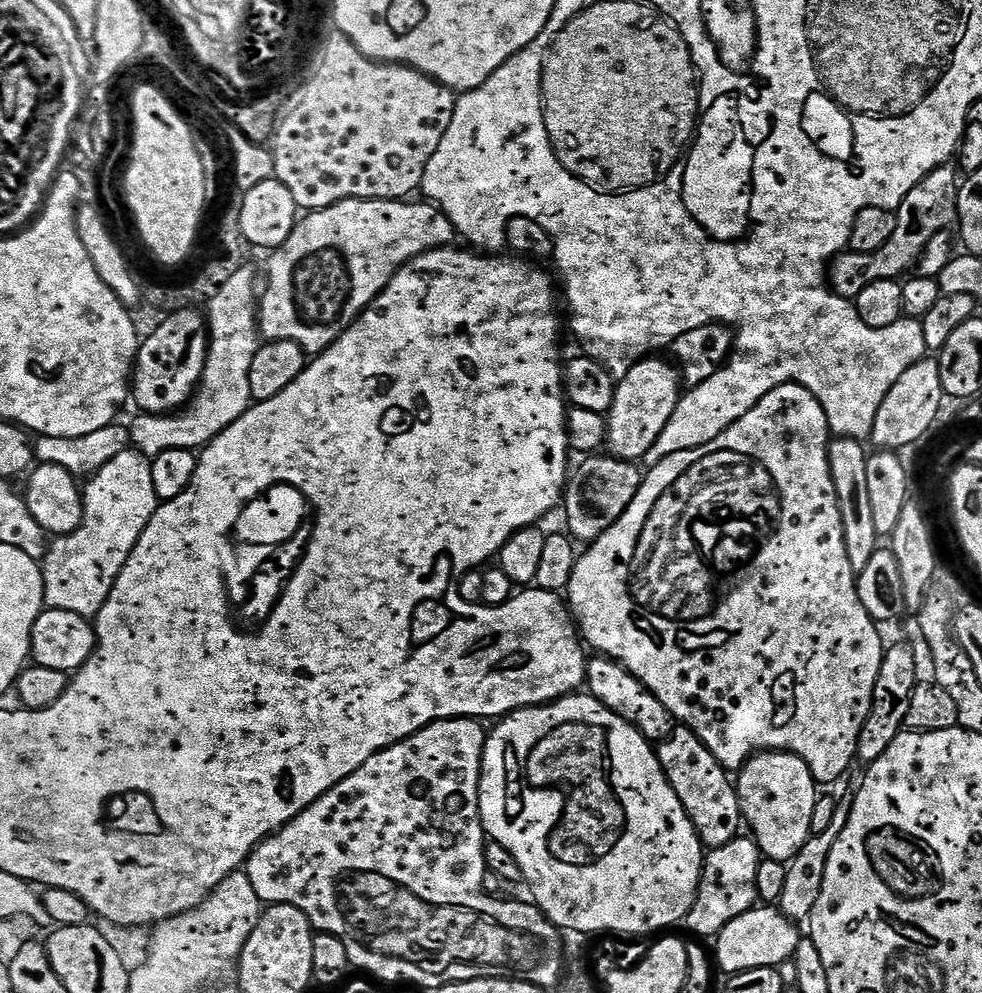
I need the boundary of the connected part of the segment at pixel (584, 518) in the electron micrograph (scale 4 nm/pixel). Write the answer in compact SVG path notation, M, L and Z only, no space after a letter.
M594 454L587 457L571 473L562 498L567 531L575 541L589 544L598 539L622 516L626 506L633 502L640 489L643 473L631 461L617 460L610 454Z

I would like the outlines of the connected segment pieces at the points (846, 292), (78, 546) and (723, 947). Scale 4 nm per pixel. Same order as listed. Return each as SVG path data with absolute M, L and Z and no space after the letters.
M951 163L941 164L939 168L933 170L918 186L914 186L914 190L910 190L910 194L906 194L906 198L900 203L899 208L895 209L896 225L894 226L894 234L890 234L890 242L886 242L886 246L882 246L882 250L874 250L867 254L845 250L835 260L831 261L831 291L842 298L855 301L856 296L862 294L862 290L866 290L866 286L870 286L870 282L900 280L905 274L911 273L917 267L930 240L939 232L949 231L957 223L956 193L958 191L958 179L956 180L956 176L958 177L957 169Z
M135 450L124 451L91 475L83 485L82 495L84 513L78 530L65 536L55 537L47 545L44 553L42 561L44 602L48 608L54 610L70 610L70 614L95 618L110 598L110 590L114 590L114 582L118 574L122 574L122 566L126 566L126 558L130 558L134 546L138 546L138 538L142 538L142 530L146 530L150 518L154 518L156 513L158 501L154 494L152 460Z
M757 906L746 914L742 914L738 918L734 918L734 922L730 922L730 926L726 926L720 931L720 935L715 937L716 952L714 948L714 960L724 974L741 972L742 970L754 970L755 968L778 968L779 964L786 962L794 956L796 948L802 937L795 923L783 915L779 907L776 906Z

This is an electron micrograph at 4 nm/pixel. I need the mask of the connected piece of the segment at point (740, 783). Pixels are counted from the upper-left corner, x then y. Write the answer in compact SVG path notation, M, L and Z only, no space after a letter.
M761 752L752 757L743 768L739 769L734 780L737 798L740 800L740 815L743 823L752 827L751 839L756 841L761 853L767 859L789 862L812 836L811 818L814 815L815 802L818 797L818 785L810 766L792 752Z

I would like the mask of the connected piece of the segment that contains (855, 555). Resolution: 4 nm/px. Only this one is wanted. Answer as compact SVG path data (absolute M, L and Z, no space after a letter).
M845 436L833 439L828 445L830 474L834 478L834 490L838 494L838 506L842 514L842 534L846 542L846 558L858 574L866 570L866 562L874 558L878 547L878 537L874 530L874 513L870 511L870 485L866 482L866 462L869 453L858 440Z

